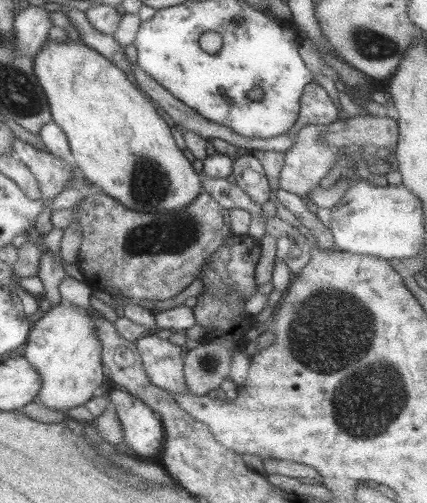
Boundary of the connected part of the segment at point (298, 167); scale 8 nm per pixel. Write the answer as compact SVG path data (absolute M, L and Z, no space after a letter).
M323 124L302 126L302 130L297 134L298 142L296 142L294 149L286 152L285 163L279 176L280 189L293 192L304 198L330 172L337 162L338 148L328 146L326 142L320 140L320 133L326 129L328 129L328 125Z

